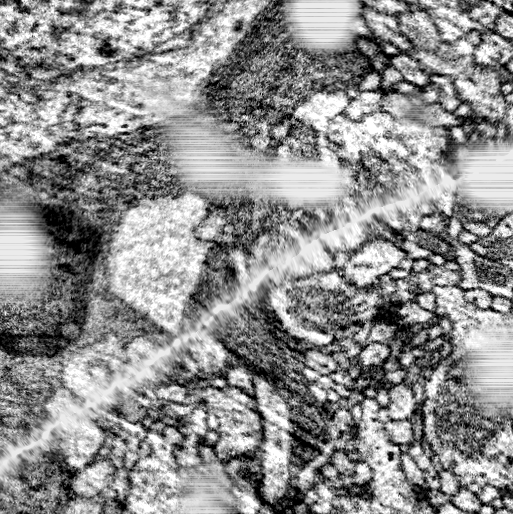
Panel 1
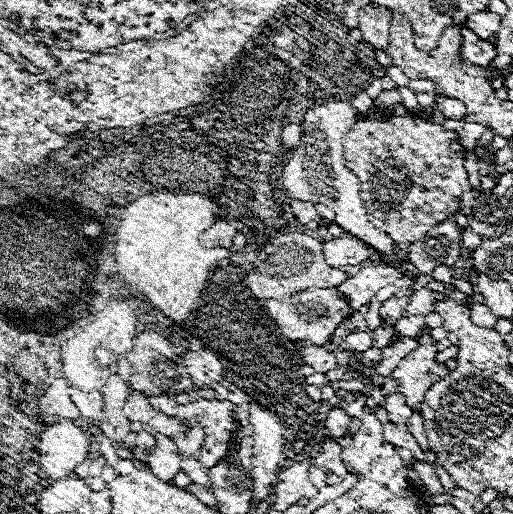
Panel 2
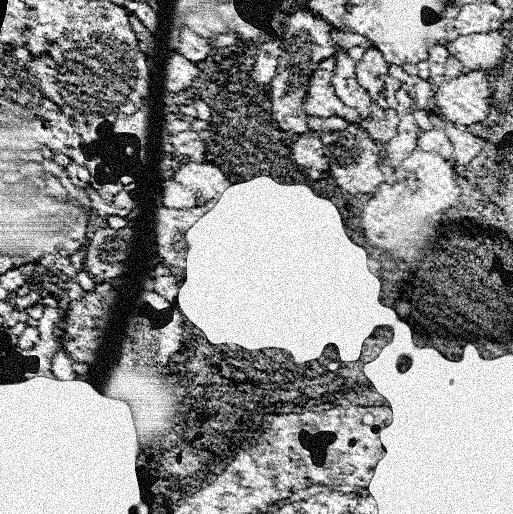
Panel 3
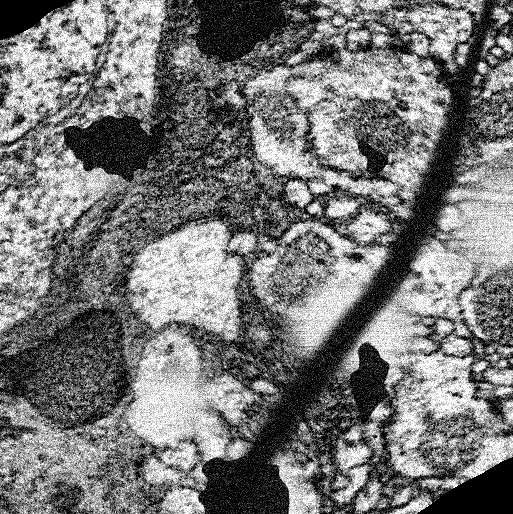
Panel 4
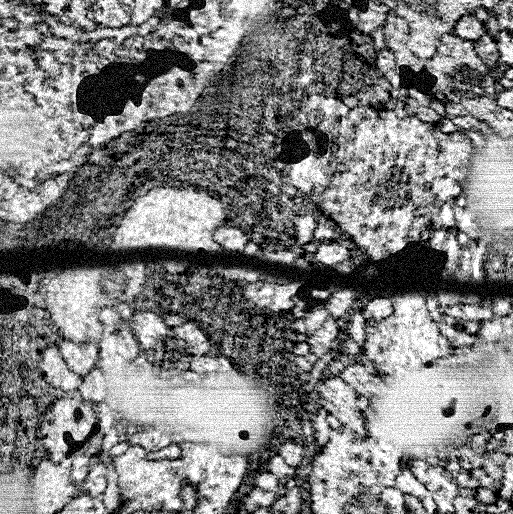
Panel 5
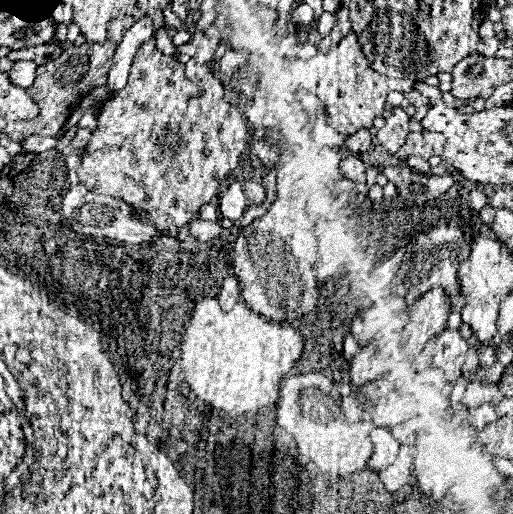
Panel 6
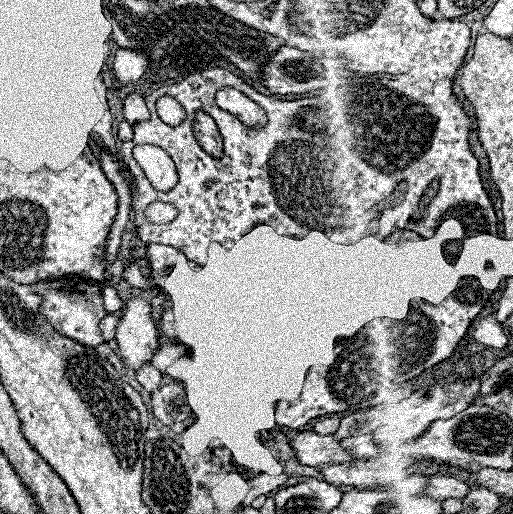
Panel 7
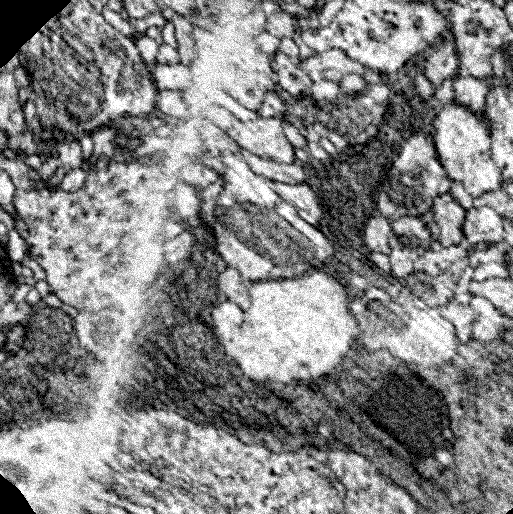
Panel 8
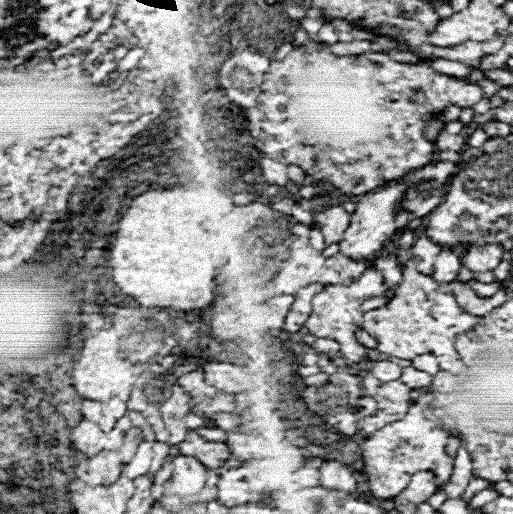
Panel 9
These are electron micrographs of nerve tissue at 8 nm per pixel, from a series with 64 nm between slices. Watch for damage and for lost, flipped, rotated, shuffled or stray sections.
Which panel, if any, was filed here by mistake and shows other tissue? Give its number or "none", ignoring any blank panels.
7

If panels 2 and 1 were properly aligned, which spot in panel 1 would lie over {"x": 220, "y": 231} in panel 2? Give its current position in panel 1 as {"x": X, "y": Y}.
{"x": 215, "y": 220}

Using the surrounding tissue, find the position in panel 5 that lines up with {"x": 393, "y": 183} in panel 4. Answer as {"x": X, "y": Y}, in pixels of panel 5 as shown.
{"x": 379, "y": 242}

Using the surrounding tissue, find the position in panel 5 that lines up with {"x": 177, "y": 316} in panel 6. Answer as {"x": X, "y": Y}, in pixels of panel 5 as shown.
{"x": 207, "y": 175}

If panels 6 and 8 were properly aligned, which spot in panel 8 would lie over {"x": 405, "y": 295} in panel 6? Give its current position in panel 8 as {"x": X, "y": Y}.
{"x": 415, "y": 206}

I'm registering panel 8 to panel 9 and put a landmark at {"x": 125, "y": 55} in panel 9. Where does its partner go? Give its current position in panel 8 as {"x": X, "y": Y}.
{"x": 118, "y": 470}

